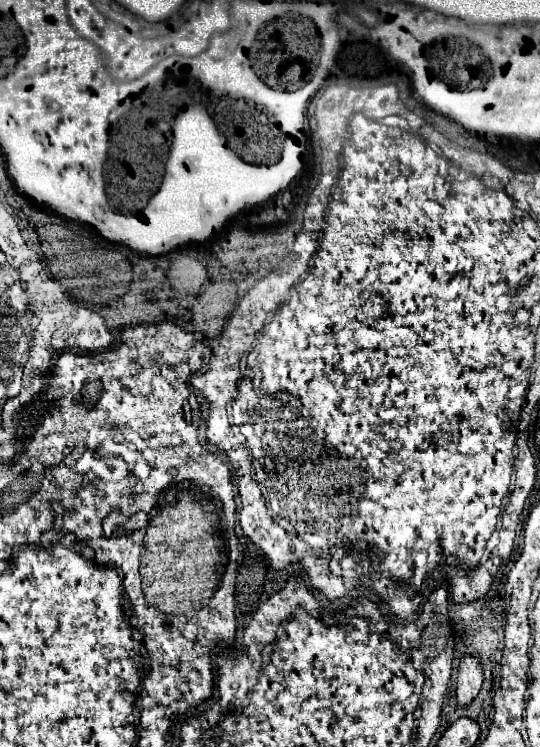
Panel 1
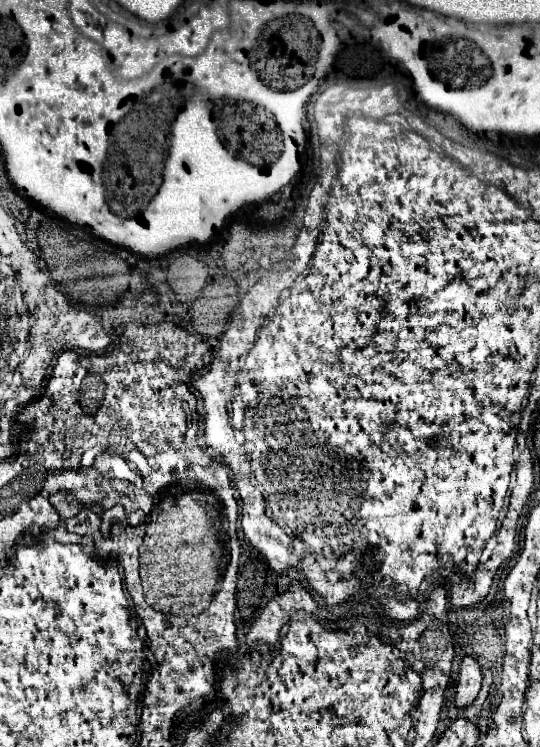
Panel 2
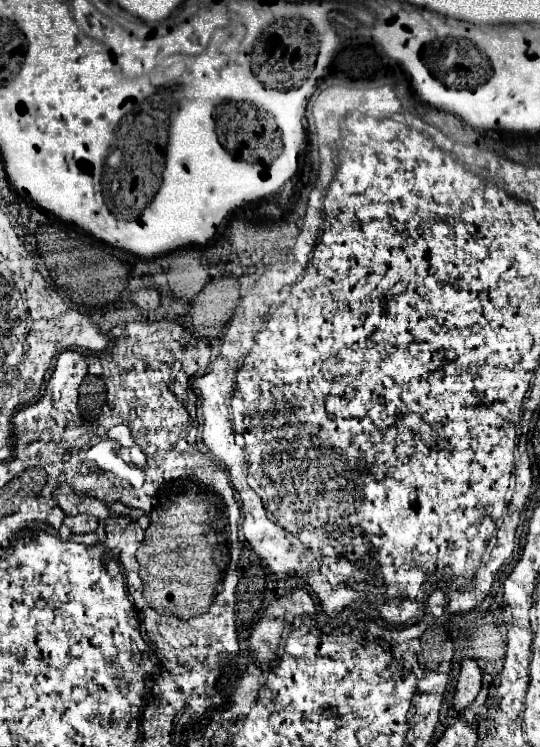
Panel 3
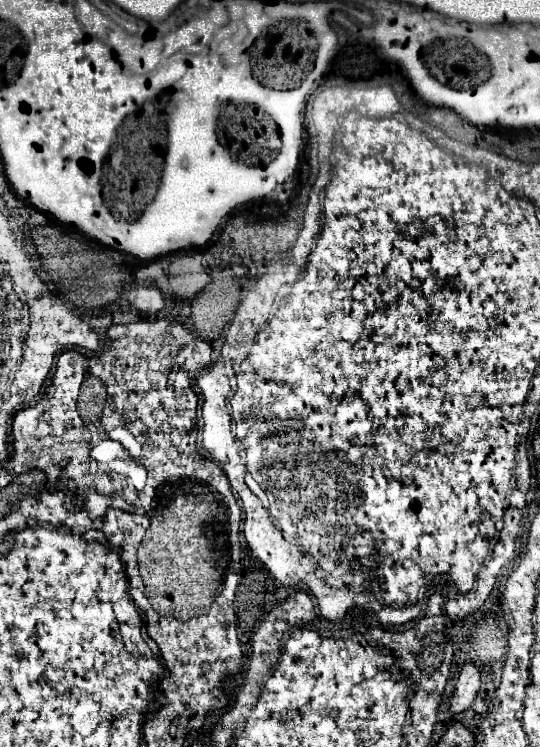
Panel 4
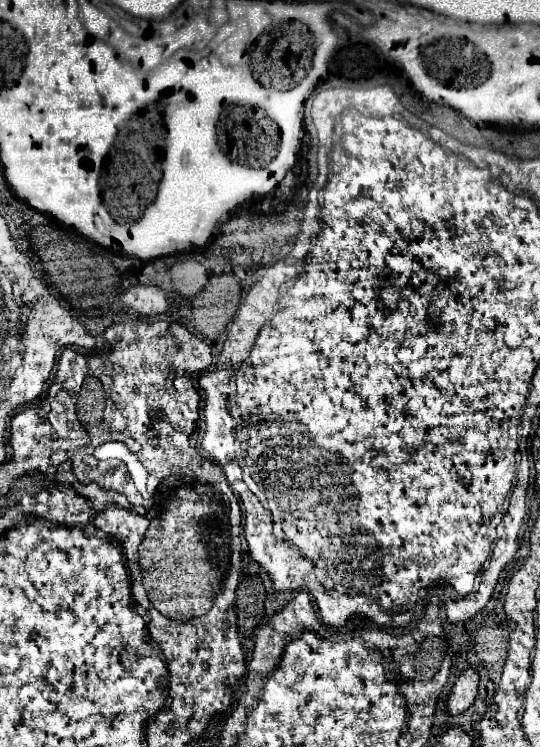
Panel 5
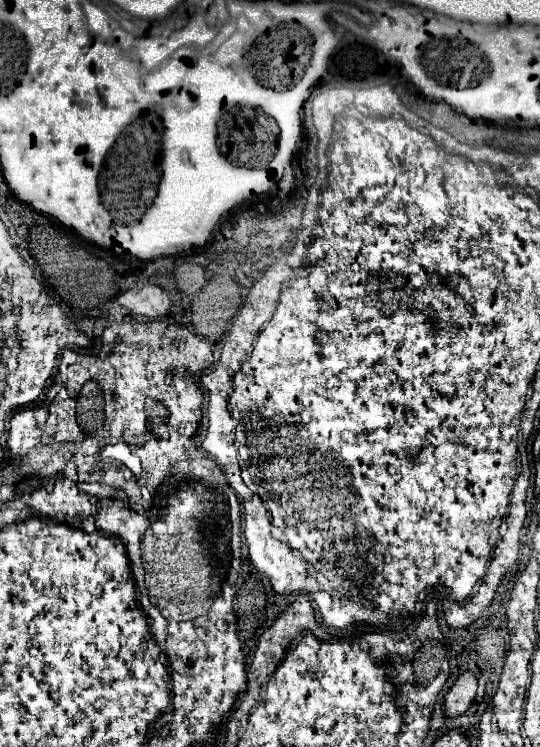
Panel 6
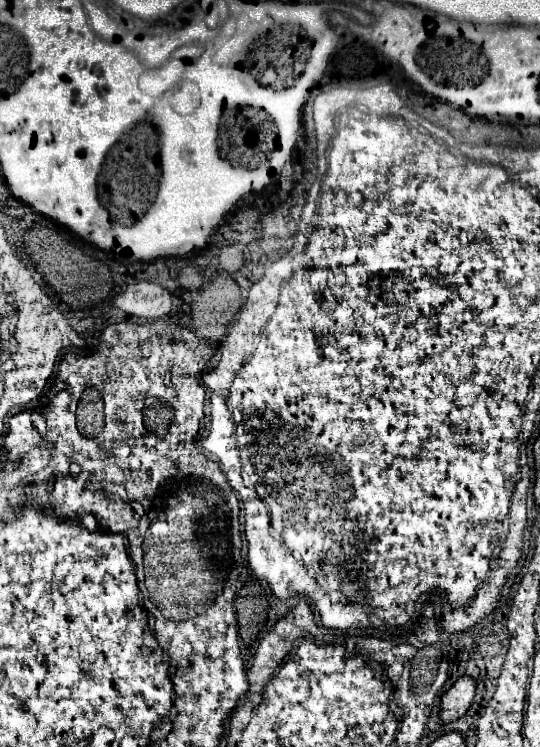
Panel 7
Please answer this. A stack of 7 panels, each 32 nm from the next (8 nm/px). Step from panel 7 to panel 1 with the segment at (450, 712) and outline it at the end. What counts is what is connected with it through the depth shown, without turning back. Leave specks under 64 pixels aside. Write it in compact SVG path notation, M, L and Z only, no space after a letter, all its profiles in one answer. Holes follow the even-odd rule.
M464 656L458 666L458 686L456 698L458 704L470 704L482 686L482 664L474 656Z

